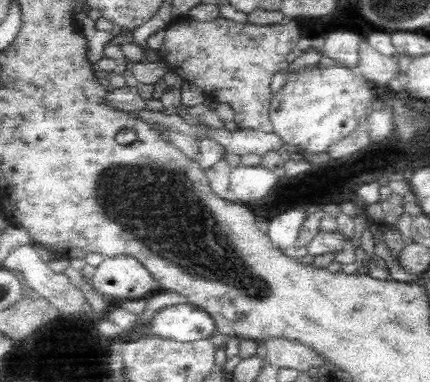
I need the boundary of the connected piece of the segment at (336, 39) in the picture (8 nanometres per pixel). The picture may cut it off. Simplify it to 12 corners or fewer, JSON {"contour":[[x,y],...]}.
{"contour":[[328,29],[321,54],[356,70],[360,34]]}

